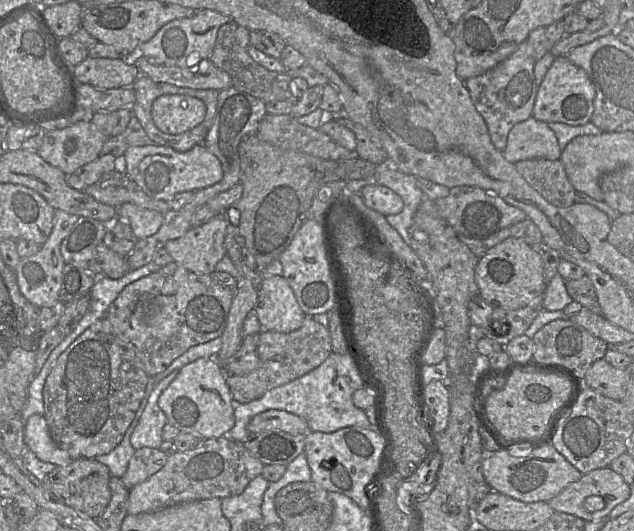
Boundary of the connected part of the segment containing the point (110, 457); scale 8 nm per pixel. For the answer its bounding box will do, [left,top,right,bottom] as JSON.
[94,397,148,478]

